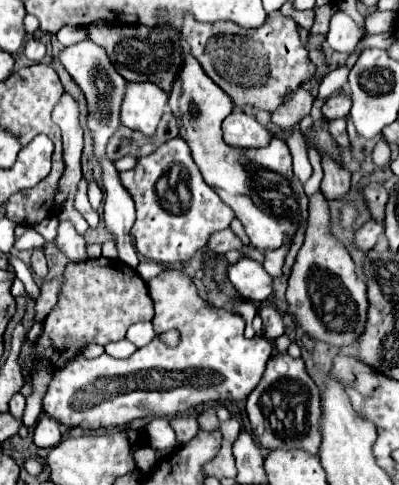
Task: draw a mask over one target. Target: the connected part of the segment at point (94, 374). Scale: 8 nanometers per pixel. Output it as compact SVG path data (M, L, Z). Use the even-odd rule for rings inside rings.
M167 270L161 276L153 278L147 286L155 306L155 316L151 322L157 336L147 346L135 350L129 358L123 360L117 360L109 354L101 354L99 358L89 360L83 354L77 354L63 368L57 368L43 398L43 412L47 416L57 418L59 424L65 424L69 428L99 430L109 426L125 426L139 418L181 416L207 402L241 402L259 384L265 364L273 354L273 344L265 336L247 340L243 336L243 318L231 310L215 308L205 302L197 294L193 280L181 270ZM169 330L179 332L179 344L173 348L159 340L159 336Z

